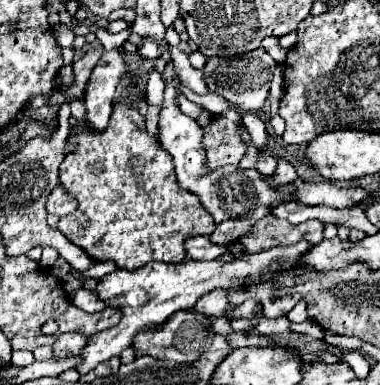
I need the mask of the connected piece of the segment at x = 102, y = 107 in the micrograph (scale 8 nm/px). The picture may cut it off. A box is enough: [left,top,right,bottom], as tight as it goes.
[84,47,126,129]

